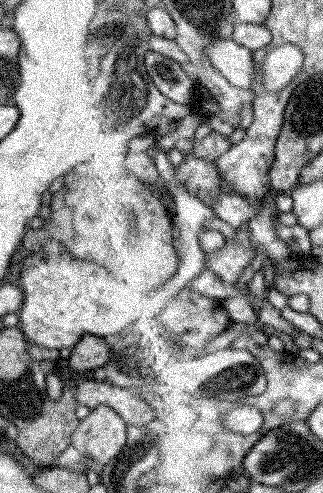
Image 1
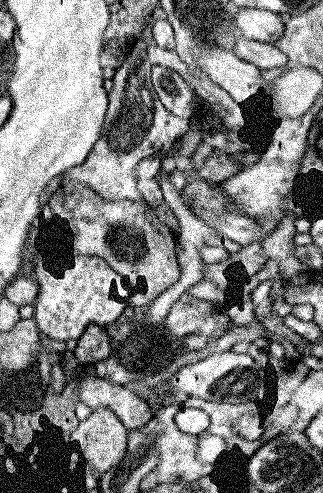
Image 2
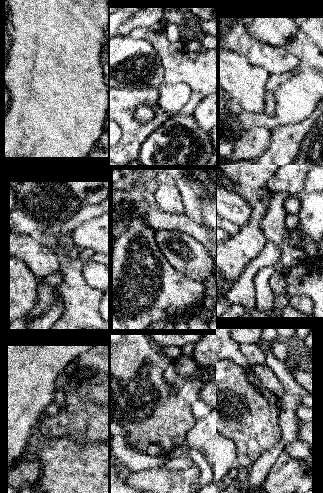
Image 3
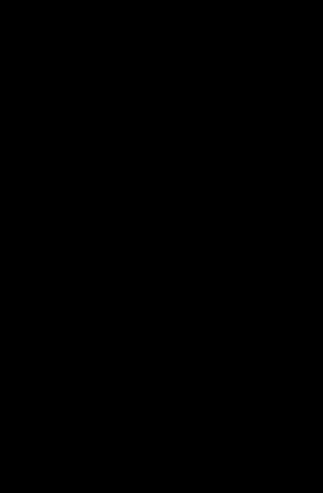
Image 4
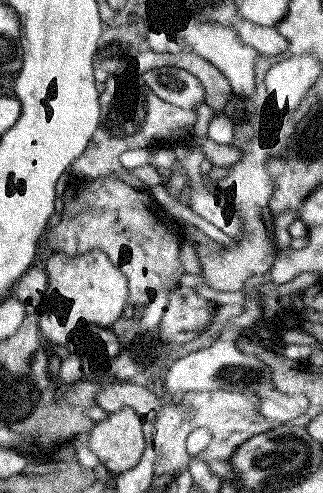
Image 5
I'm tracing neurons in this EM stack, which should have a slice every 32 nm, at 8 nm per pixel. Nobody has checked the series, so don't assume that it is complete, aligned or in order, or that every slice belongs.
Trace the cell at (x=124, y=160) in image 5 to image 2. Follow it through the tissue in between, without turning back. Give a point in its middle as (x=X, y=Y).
(x=147, y=168)

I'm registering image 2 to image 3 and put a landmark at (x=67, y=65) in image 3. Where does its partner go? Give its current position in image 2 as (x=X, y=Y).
(x=69, y=73)

